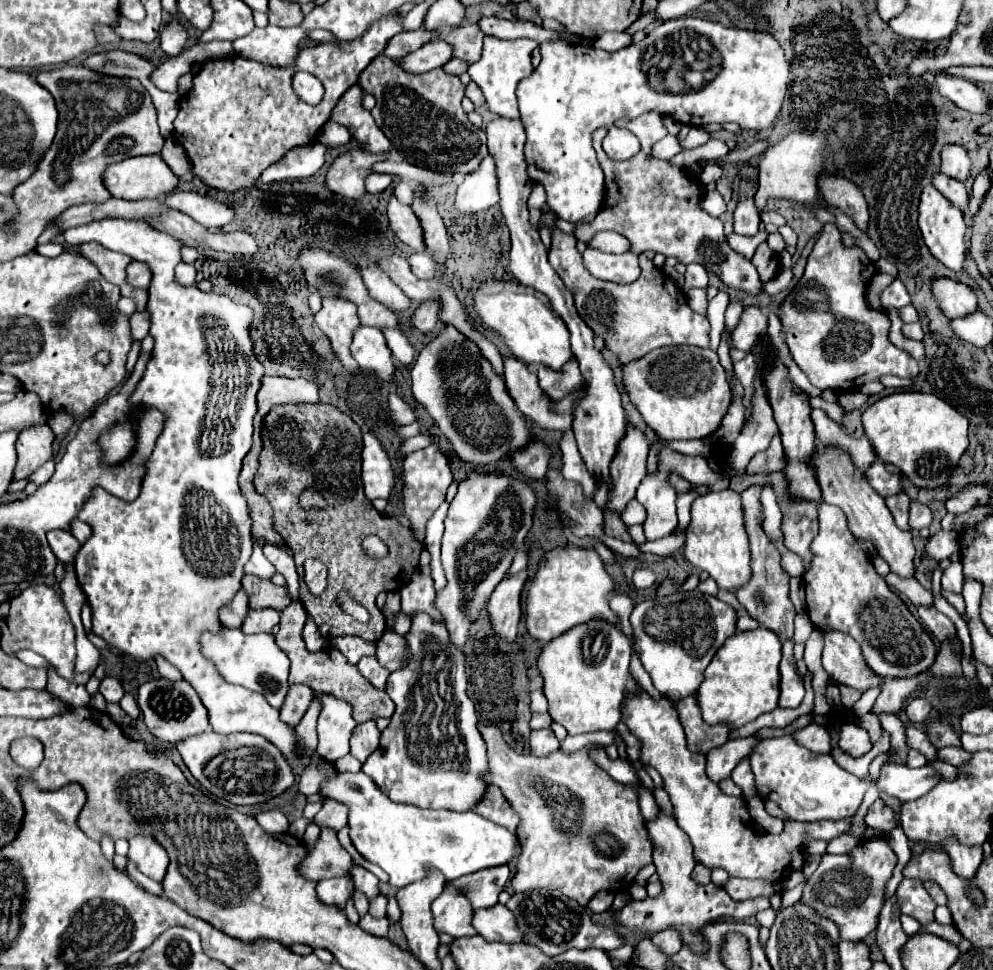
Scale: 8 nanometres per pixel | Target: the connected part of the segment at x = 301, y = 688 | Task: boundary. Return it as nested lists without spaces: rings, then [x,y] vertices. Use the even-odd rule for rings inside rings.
[[[292,684],[290,692],[286,696],[286,702],[280,710],[280,720],[286,722],[288,726],[298,726],[298,722],[302,720],[302,716],[306,714],[310,702],[314,698],[314,690],[310,686],[304,684]]]

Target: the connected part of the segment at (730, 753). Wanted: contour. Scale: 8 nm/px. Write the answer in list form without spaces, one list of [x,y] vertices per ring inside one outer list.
[[[748,736],[748,738],[734,738],[728,740],[724,746],[710,750],[706,754],[706,772],[708,778],[712,782],[720,782],[724,778],[730,776],[730,772],[746,758],[752,756],[752,750],[756,748],[756,744],[760,742],[760,738],[756,736]]]

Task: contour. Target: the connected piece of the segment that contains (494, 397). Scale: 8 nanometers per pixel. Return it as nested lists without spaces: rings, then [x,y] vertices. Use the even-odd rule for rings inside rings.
[[[446,326],[416,358],[412,392],[452,442],[454,452],[474,466],[494,464],[532,440],[532,430],[508,396],[504,380],[494,374],[492,364],[480,356],[478,348],[452,326]]]

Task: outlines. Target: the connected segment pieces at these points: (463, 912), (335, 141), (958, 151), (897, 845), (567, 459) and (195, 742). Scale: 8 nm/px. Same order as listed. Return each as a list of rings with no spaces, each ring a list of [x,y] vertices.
[[[450,882],[444,884],[444,892],[432,902],[432,914],[434,928],[450,934],[452,938],[476,934],[472,928],[474,908],[468,898],[464,898],[464,894],[460,894],[460,890],[456,890]]]
[[[328,120],[328,122],[320,128],[320,134],[318,134],[316,138],[318,138],[322,144],[326,144],[328,148],[338,148],[338,146],[348,144],[350,132],[348,132],[344,126],[340,126],[338,122]]]
[[[944,146],[940,172],[948,174],[950,178],[956,178],[960,182],[966,182],[966,178],[970,174],[970,160],[966,156],[966,150],[962,146]]]
[[[896,827],[891,830],[888,833],[887,838],[890,847],[892,850],[894,850],[898,857],[898,862],[894,868],[894,876],[892,876],[892,880],[886,884],[886,898],[888,898],[888,896],[892,896],[892,894],[896,892],[896,886],[898,886],[898,884],[902,882],[902,878],[904,878],[902,871],[911,858],[911,850],[908,846],[909,839],[904,834],[904,831],[901,827]]]
[[[568,430],[560,436],[560,450],[562,450],[562,476],[566,480],[572,480],[576,484],[582,486],[584,490],[584,498],[594,498],[596,492],[596,482],[594,478],[588,474],[588,470],[584,470],[584,460],[580,458],[580,452],[576,450],[576,440],[574,440],[574,432]]]
[[[204,732],[192,738],[182,740],[178,752],[192,772],[192,776],[214,796],[224,798],[232,804],[252,806],[268,802],[274,796],[280,796],[294,784],[294,770],[290,768],[284,754],[258,734],[230,734],[220,736],[216,732]]]

